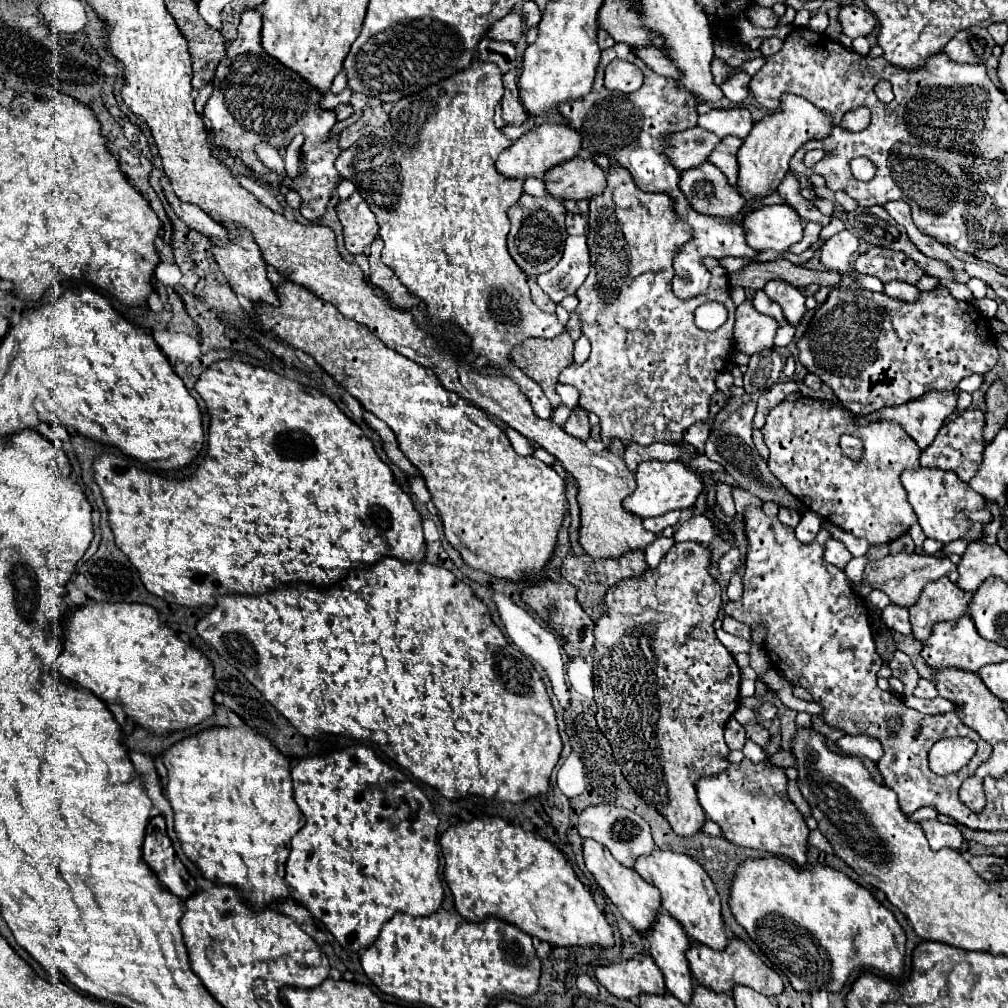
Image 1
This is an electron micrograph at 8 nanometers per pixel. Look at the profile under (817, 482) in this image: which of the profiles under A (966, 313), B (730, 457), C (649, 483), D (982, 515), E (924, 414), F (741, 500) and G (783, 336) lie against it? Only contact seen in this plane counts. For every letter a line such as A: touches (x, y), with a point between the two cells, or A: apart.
A: touches (843, 406)
B: touches (784, 485)
C: apart
D: touches (906, 492)
E: touches (886, 419)
F: apart
G: apart

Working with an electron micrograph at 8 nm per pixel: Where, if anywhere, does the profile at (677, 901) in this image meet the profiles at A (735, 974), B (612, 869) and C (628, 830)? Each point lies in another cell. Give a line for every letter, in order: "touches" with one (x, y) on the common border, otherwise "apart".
A: touches (709, 946)
B: touches (650, 883)
C: touches (642, 855)

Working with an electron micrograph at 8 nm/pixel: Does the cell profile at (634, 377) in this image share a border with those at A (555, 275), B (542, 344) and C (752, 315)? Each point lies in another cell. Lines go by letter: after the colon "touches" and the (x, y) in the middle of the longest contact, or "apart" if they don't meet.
A: touches (589, 264)
B: touches (561, 371)
C: touches (733, 328)

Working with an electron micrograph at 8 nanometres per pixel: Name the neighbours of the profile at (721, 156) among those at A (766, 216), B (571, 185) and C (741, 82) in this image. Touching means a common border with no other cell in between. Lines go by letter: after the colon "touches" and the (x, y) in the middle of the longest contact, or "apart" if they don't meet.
A: apart
B: apart
C: apart

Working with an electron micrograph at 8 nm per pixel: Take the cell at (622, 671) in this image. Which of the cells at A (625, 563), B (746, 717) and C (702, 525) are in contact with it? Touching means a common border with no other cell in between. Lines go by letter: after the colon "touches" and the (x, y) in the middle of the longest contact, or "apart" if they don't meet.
A: touches (614, 587)
B: touches (735, 710)
C: touches (693, 540)

